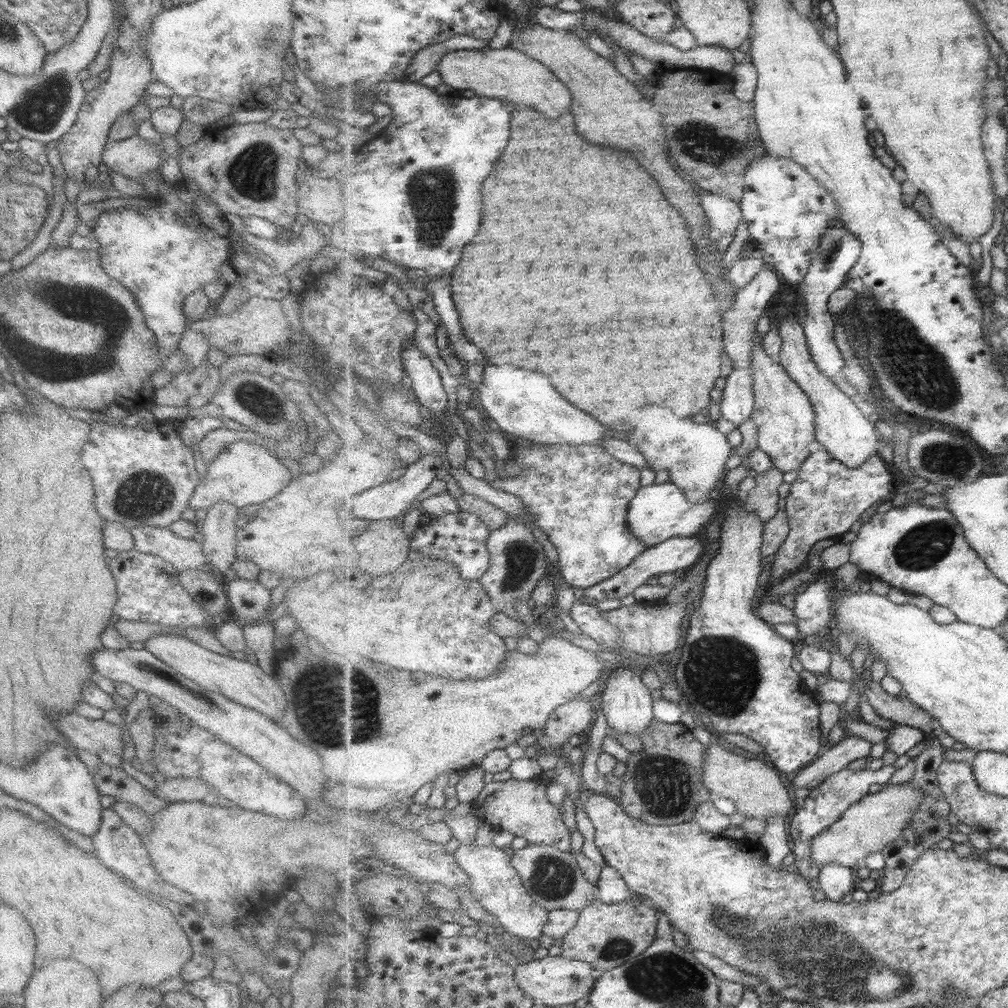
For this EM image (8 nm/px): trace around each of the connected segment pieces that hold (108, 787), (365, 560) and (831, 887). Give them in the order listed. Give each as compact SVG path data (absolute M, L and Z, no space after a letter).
M106 763L96 764L91 776L101 795L112 796L113 800L121 803L133 803L146 815L161 812L163 806L169 803L153 795L123 769L110 767Z
M400 519L373 521L369 528L356 537L356 548L361 556L361 570L388 575L399 570L409 559L411 535L403 532Z
M827 864L821 869L818 876L819 888L824 892L827 899L833 902L840 901L847 894L852 894L853 890L853 870L849 870L847 866L839 866L839 864Z

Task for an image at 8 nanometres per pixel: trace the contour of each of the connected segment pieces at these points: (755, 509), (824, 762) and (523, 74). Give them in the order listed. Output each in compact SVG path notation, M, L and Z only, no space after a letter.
M773 466L767 472L758 473L757 488L749 493L749 498L745 501L745 506L749 512L757 514L763 524L773 520L779 509L779 486L783 482L783 471Z
M851 736L830 748L823 757L803 768L794 777L791 789L813 790L831 775L847 768L854 760L866 759L871 754L871 742L859 736Z
M511 46L500 49L486 47L480 50L453 50L441 56L436 70L441 73L443 82L457 92L472 90L479 96L509 100L521 106L531 106L533 110L543 112L553 122L559 120L573 104L573 95L569 87L559 80L547 65Z

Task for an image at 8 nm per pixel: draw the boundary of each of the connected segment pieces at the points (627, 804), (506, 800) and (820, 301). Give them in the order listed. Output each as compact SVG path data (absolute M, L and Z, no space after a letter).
M654 719L640 736L644 750L630 754L625 762L625 773L618 779L622 784L617 799L619 804L633 819L643 820L650 825L673 826L695 820L698 806L712 799L710 789L703 782L703 768L706 766L708 748L697 740L689 722L667 724Z
M513 777L505 781L491 781L484 785L473 802L473 813L478 819L490 822L498 830L526 838L533 844L549 844L563 852L571 852L571 830L563 822L561 806L549 802L547 787L541 777L525 781Z
M833 227L833 229L825 231L819 245L813 251L807 277L799 285L802 300L807 309L804 329L811 355L813 355L817 367L835 382L844 376L845 358L835 340L835 318L831 316L832 312L828 308L828 304L831 295L844 286L851 270L858 264L862 250L863 242L844 227Z

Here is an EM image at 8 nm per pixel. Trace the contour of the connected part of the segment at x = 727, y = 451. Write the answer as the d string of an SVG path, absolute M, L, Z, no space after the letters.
M651 406L651 408L643 408L641 412L635 414L635 432L631 434L631 440L633 440L631 443L639 449L639 452L645 454L649 466L655 472L666 470L669 474L667 481L675 483L677 487L683 489L693 503L701 503L703 497L718 490L723 484L723 477L728 470L727 460L729 460L732 449L727 436L721 430L718 430L712 422L695 423L691 418L675 416L671 408Z

